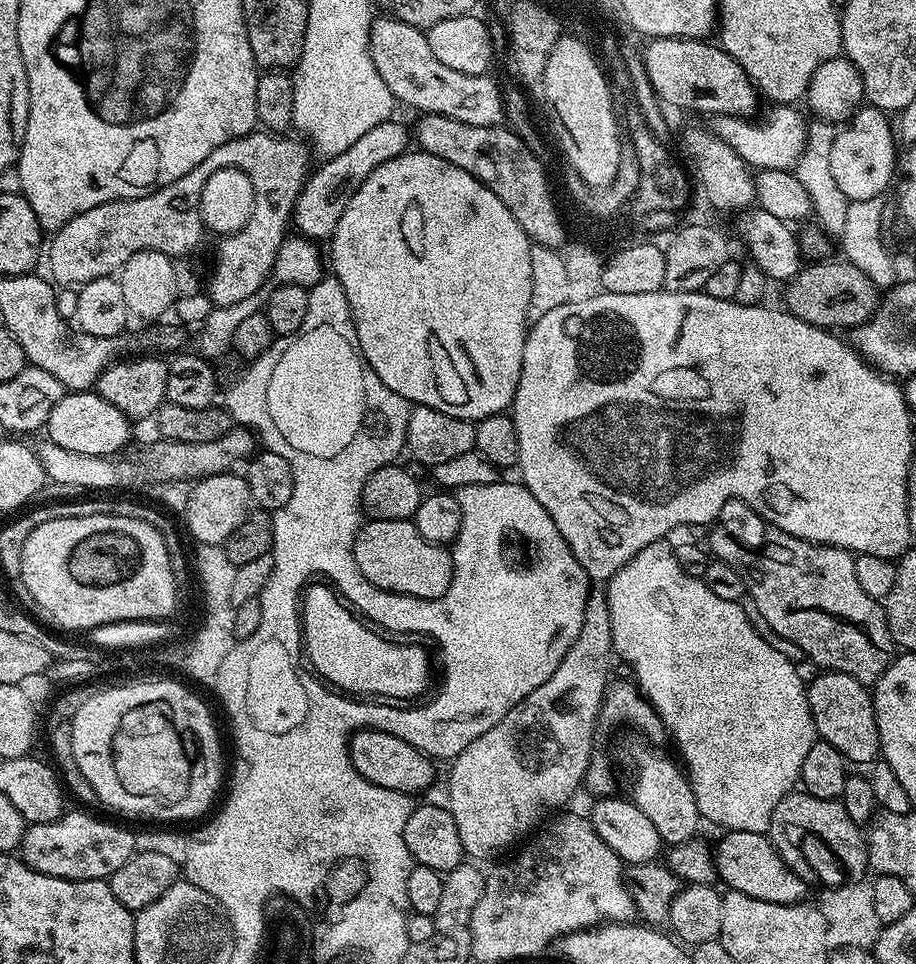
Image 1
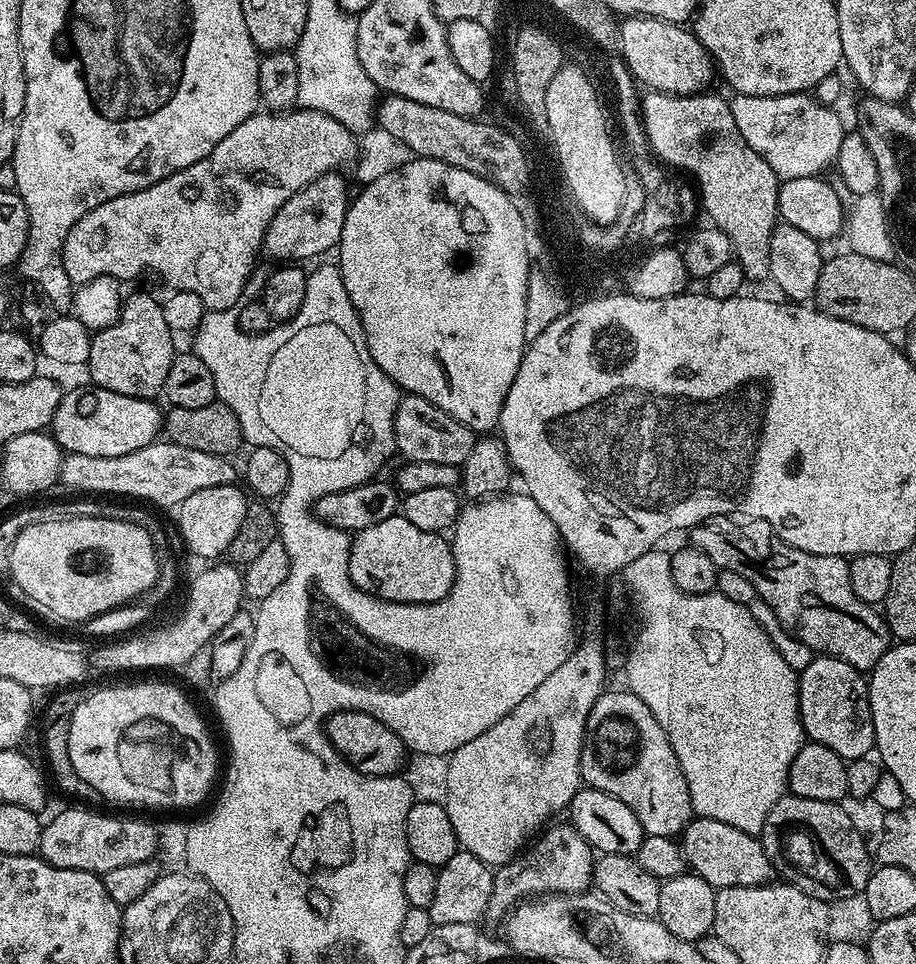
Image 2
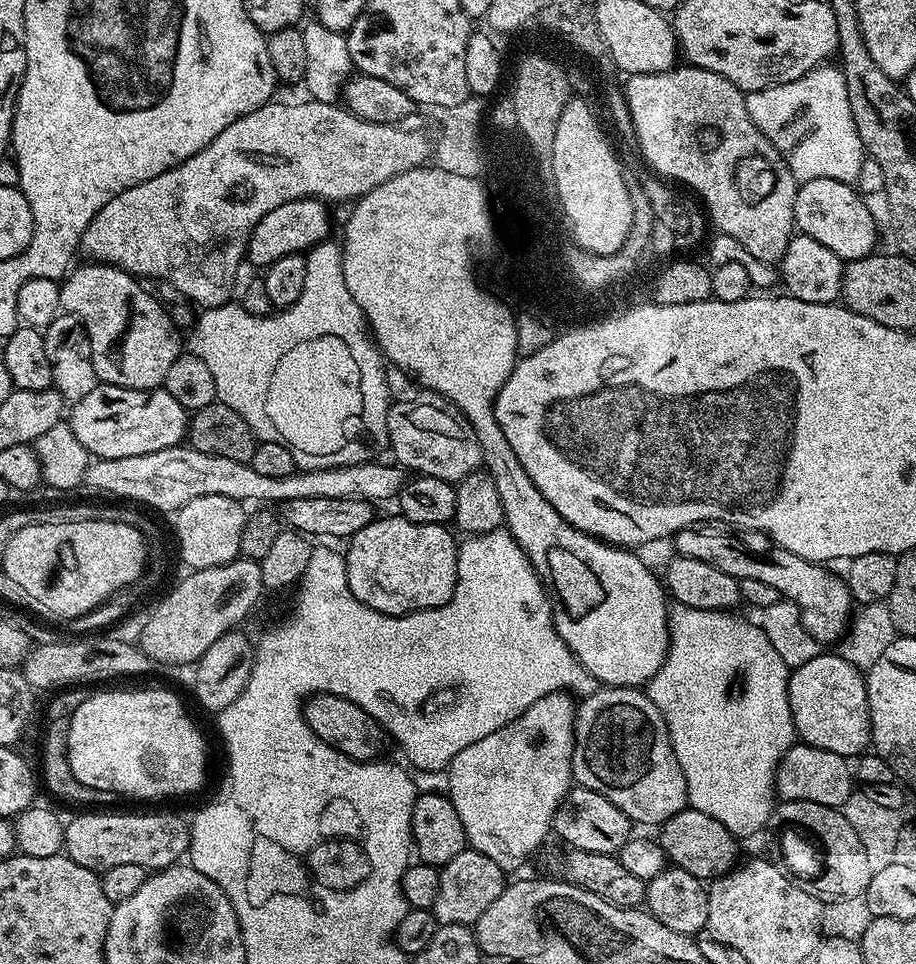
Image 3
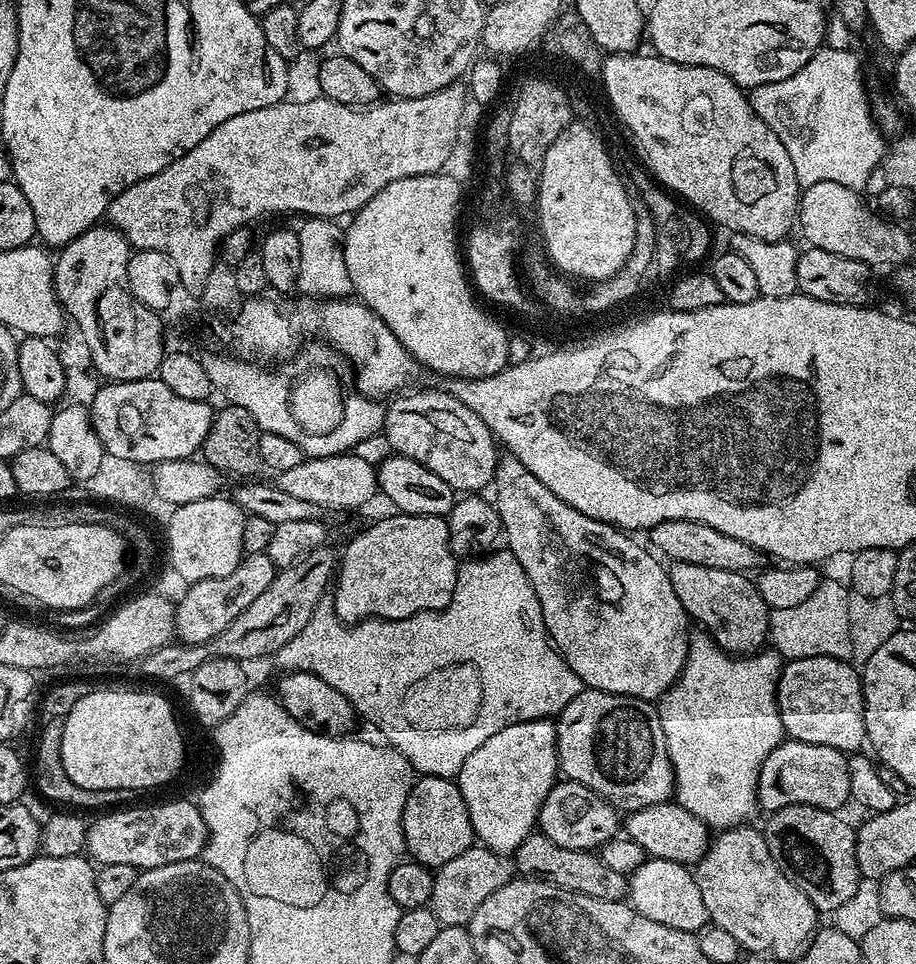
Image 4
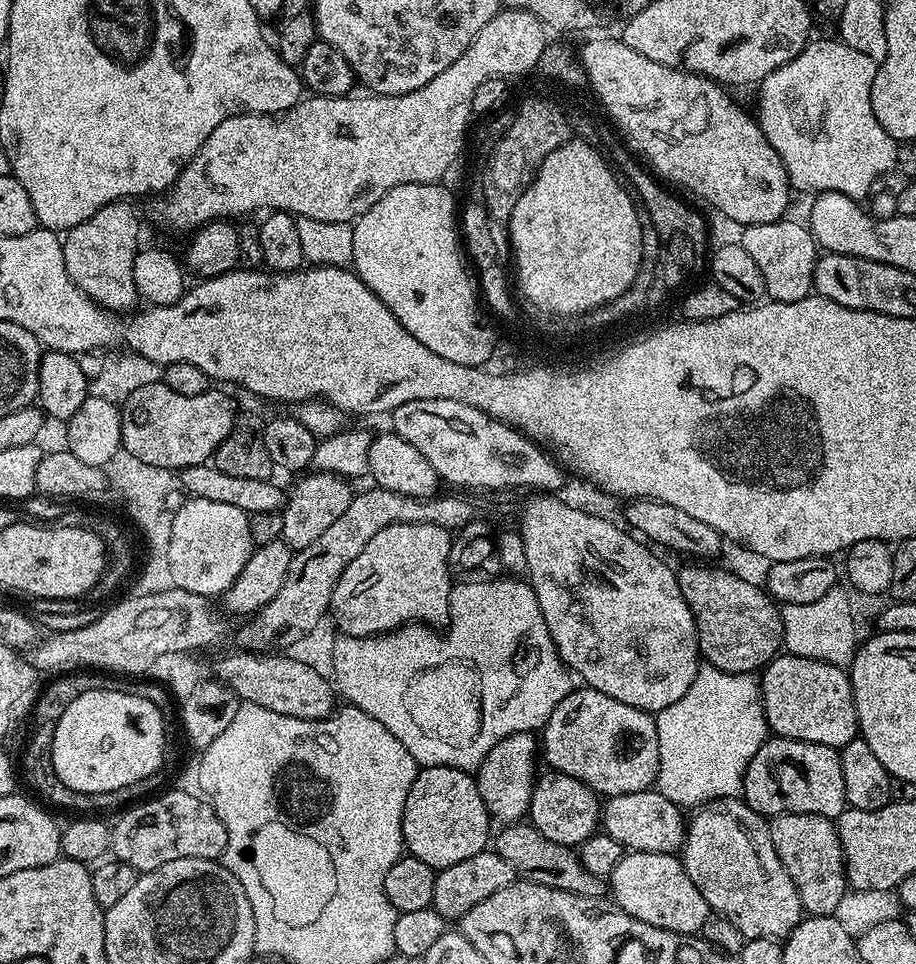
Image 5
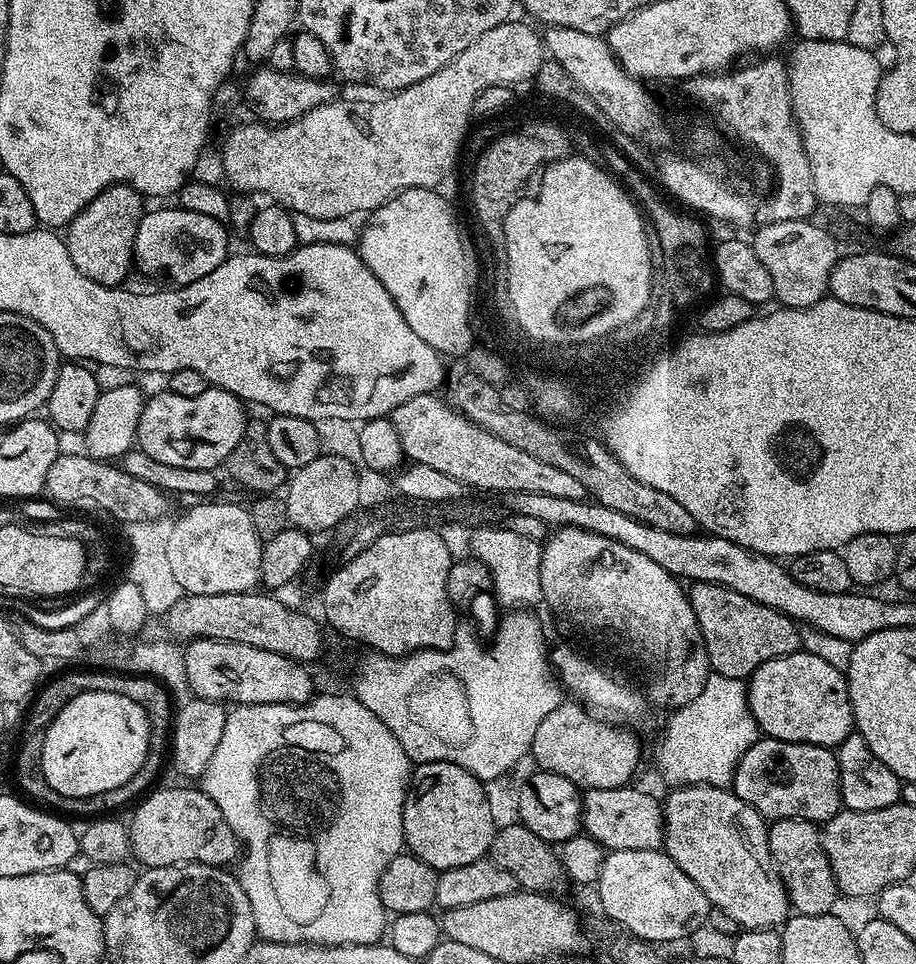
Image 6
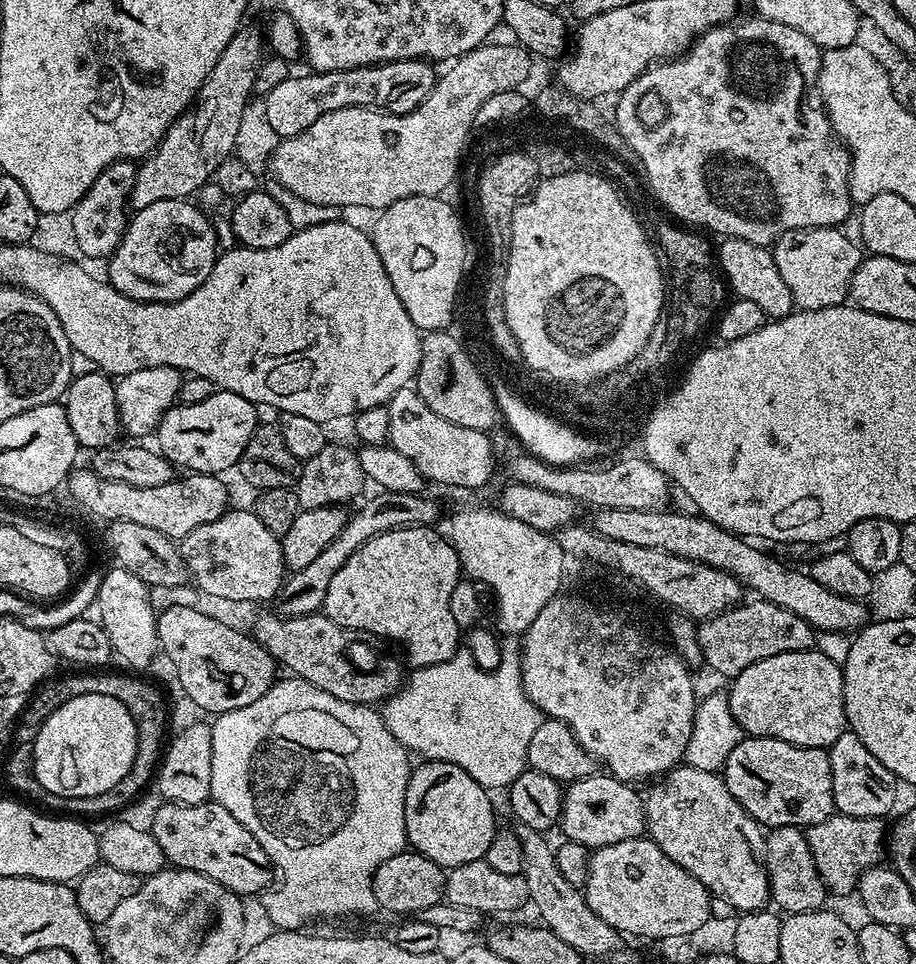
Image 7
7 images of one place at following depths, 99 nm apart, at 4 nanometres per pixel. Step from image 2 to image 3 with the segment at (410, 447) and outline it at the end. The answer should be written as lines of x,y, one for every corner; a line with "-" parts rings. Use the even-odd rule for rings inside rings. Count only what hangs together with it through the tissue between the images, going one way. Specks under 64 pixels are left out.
427,390
417,393
409,400
400,400
397,404
395,401
388,409
387,447
392,448
391,459
409,473
459,482
484,464
478,434
474,434
470,421
447,398

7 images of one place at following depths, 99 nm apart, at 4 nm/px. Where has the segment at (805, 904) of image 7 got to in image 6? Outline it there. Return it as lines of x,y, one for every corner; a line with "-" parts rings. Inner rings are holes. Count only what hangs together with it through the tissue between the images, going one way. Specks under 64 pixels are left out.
773,820
768,824
768,845
772,861
776,864
776,873
788,895
788,903
801,916
829,915
831,906
838,895
834,874
826,858
826,850
820,841
821,829
810,820

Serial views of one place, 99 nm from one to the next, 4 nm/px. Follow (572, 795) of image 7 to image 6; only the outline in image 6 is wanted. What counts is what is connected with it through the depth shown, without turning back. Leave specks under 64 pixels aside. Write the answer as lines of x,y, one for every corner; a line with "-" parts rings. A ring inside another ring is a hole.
637,786
589,788
583,793
583,831
604,845
605,849
657,850
664,842
664,809
659,799

